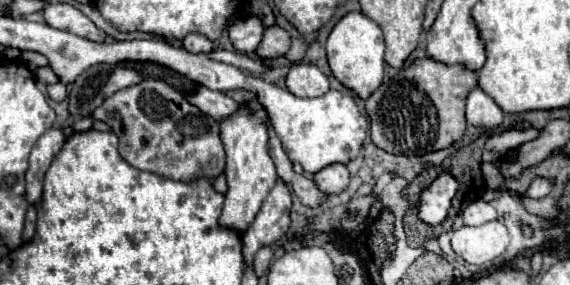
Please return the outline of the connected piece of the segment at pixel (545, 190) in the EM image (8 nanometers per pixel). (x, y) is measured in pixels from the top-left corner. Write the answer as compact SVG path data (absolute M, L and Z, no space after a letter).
M538 176L538 178L534 178L530 182L530 186L524 192L524 196L526 198L544 198L544 196L548 196L552 192L552 186L554 186L554 178L542 178L542 176Z

